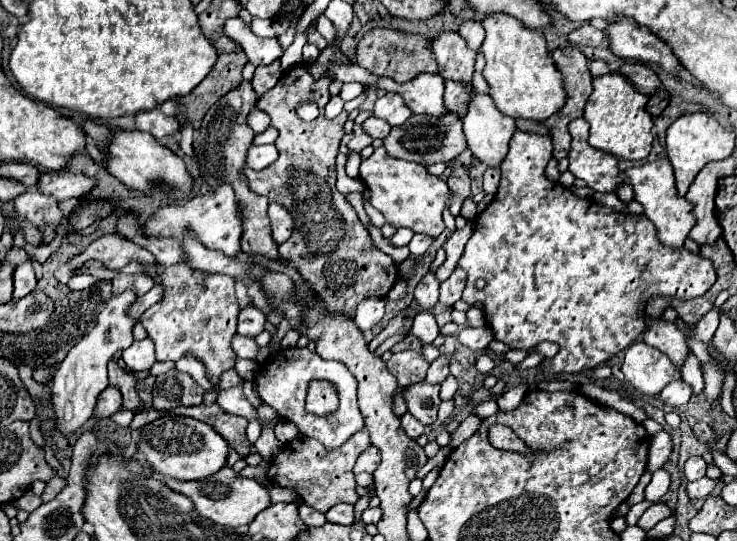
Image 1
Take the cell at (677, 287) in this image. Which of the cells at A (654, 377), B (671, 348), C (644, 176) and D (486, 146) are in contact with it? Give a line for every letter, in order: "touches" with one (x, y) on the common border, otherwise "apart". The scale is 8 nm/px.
A: touches (631, 342)
B: touches (643, 330)
C: touches (657, 234)
D: touches (508, 148)

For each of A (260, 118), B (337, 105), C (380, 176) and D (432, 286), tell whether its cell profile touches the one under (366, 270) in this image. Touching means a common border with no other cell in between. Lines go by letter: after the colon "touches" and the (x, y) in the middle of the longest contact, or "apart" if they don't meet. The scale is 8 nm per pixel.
A: touches (266, 114)
B: touches (324, 111)
C: apart
D: apart

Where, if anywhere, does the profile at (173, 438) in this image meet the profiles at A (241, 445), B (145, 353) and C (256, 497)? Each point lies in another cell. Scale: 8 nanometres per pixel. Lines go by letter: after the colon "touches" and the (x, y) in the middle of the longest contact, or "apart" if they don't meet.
A: touches (207, 423)
B: apart
C: touches (192, 481)

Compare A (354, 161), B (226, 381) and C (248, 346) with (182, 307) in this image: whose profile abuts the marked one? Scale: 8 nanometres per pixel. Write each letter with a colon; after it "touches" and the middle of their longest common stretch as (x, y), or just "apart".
A: apart
B: touches (222, 373)
C: touches (231, 347)

